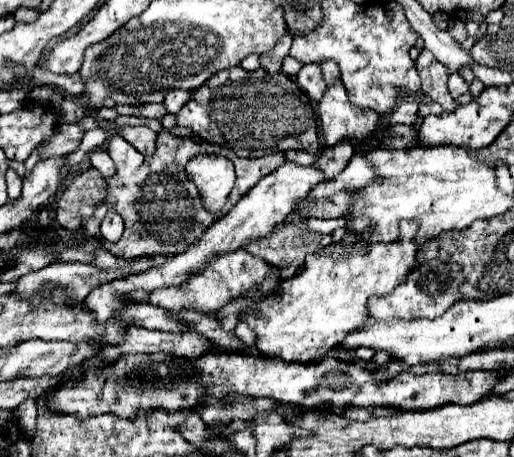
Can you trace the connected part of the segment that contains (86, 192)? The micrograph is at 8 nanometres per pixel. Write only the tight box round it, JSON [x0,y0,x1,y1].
[57,168,105,230]

